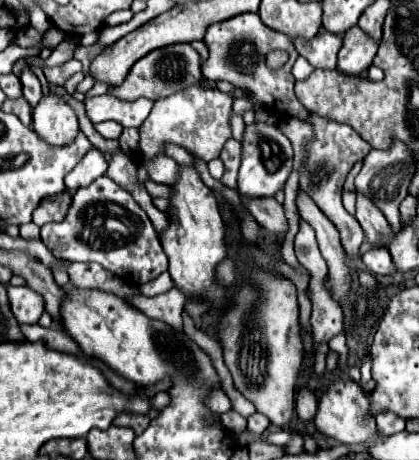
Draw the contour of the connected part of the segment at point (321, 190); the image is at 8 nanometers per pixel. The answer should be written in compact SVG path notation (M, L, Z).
M309 113L307 121L313 125L313 141L307 147L307 161L301 167L301 179L299 185L305 193L309 193L309 197L317 203L317 207L327 215L327 219L337 227L337 231L341 233L341 245L345 249L345 253L351 259L359 259L359 247L365 239L361 225L357 223L357 219L353 215L349 215L345 211L345 207L341 205L341 191L343 191L343 183L347 173L351 171L351 167L359 161L365 159L367 153L373 149L367 141L363 141L349 125L341 125L341 123L333 123L329 119L323 119L315 113Z

